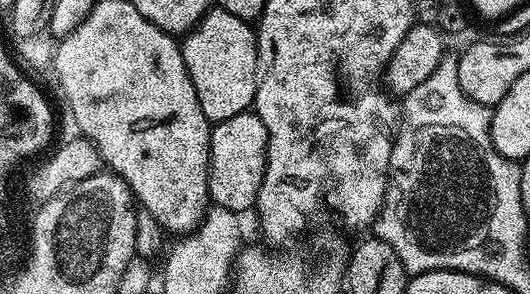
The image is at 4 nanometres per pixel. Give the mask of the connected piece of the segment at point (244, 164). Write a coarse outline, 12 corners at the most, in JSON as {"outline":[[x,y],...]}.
{"outline":[[255,111],[212,125],[208,195],[238,215],[258,199],[268,132]]}

